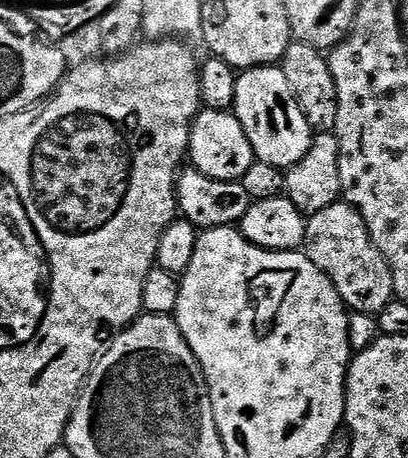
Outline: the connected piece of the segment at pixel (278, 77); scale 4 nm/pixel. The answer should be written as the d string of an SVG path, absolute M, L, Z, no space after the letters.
M281 66L249 67L241 72L232 110L240 125L244 125L248 141L252 141L255 159L285 169L308 153L312 132L308 121L304 121L304 113L300 113L300 105L296 105L296 97Z

